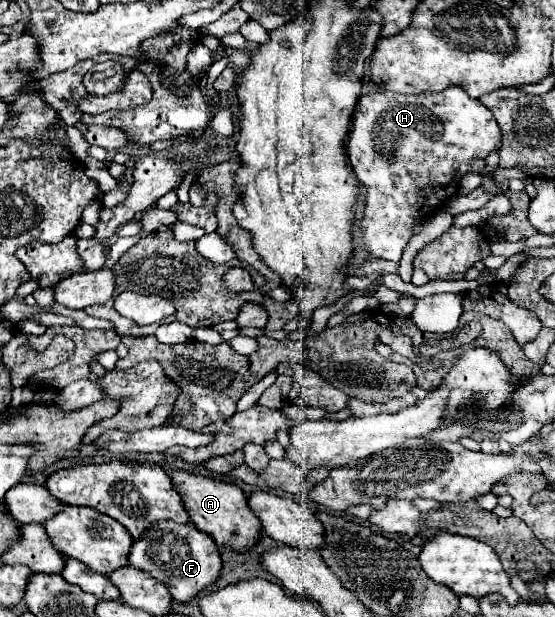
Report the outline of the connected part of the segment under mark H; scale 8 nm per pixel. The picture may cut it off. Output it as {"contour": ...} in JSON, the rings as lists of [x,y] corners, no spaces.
{"contour":[[[450,86],[444,92],[428,92],[428,94],[418,94],[418,96],[416,94],[396,94],[396,92],[374,92],[374,94],[362,96],[360,102],[358,102],[358,108],[354,112],[354,128],[352,128],[352,134],[350,134],[348,158],[350,158],[350,164],[352,164],[358,180],[362,182],[362,186],[366,190],[366,208],[364,208],[364,218],[360,222],[364,248],[372,256],[376,256],[376,258],[400,262],[402,252],[404,252],[404,248],[408,246],[408,242],[412,238],[412,226],[416,222],[432,216],[431,213],[434,213],[434,208],[438,208],[442,202],[446,202],[444,198],[456,194],[456,190],[458,190],[456,182],[460,182],[462,174],[470,172],[470,160],[474,160],[474,158],[486,158],[492,150],[498,150],[498,148],[500,148],[500,128],[498,128],[492,112],[480,100],[468,96],[468,92],[464,88],[460,88],[460,86]]]}

